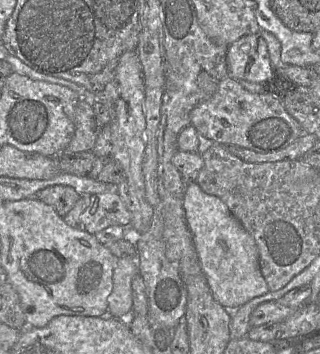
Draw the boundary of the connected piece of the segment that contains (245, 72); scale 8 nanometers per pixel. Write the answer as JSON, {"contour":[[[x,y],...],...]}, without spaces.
{"contour":[[[260,33],[245,35],[228,47],[226,56],[229,76],[268,85],[275,73],[266,41]]]}

